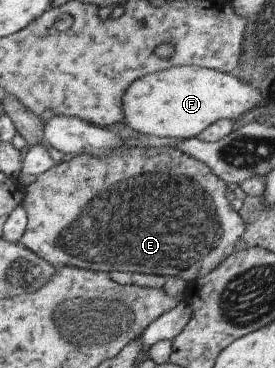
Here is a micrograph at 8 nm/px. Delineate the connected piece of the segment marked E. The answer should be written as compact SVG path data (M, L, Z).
M132 147L116 150L114 156L90 156L88 153L72 157L52 167L48 172L38 175L35 182L26 187L25 201L22 204L27 212L28 224L26 230L18 242L41 255L56 267L73 266L86 270L112 272L114 270L146 273L150 275L171 275L186 279L186 282L195 282L216 270L229 256L237 250L242 236L246 232L247 223L239 211L232 208L228 200L228 184L218 178L217 174L208 164L192 158L182 150L172 147Z

